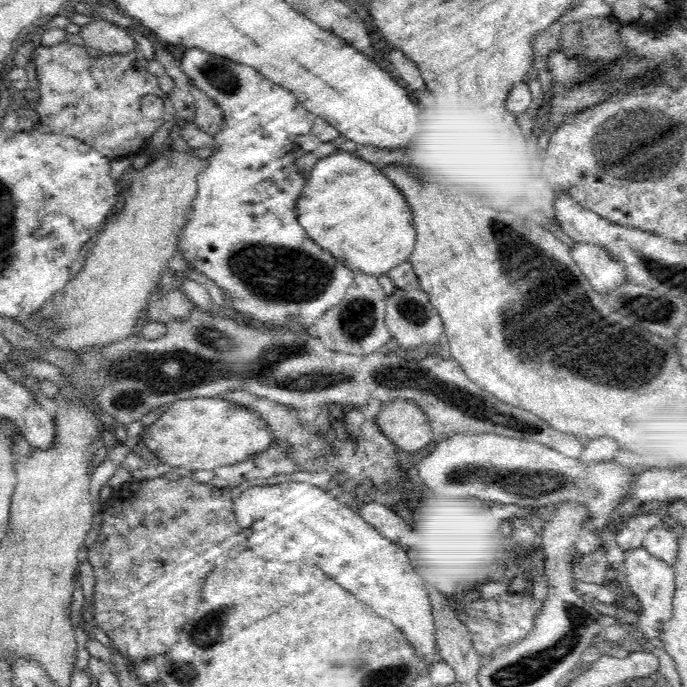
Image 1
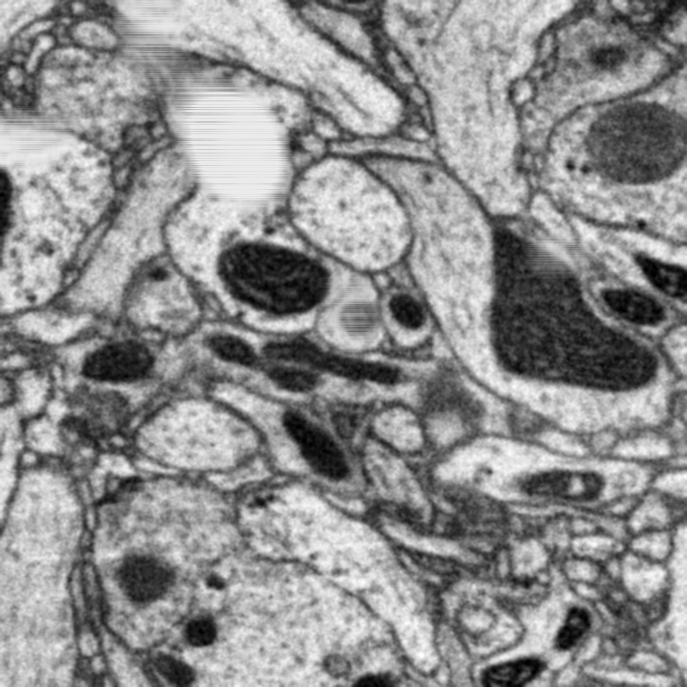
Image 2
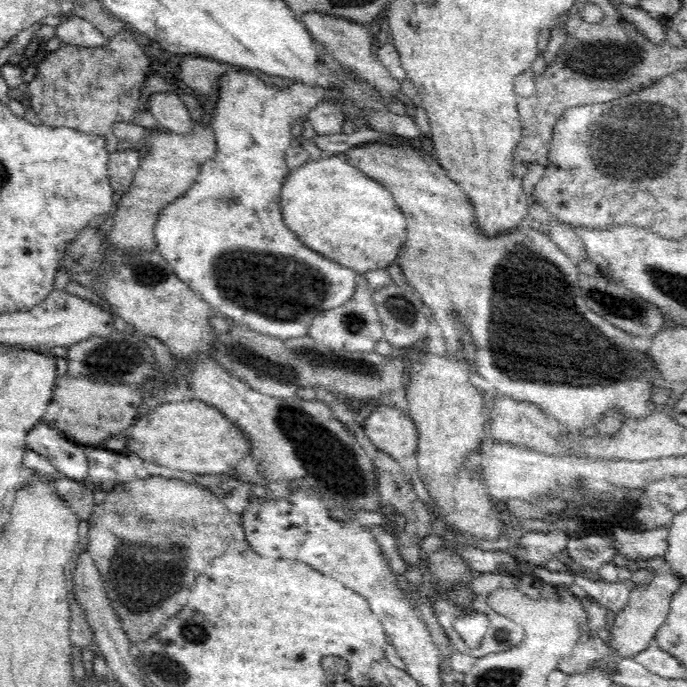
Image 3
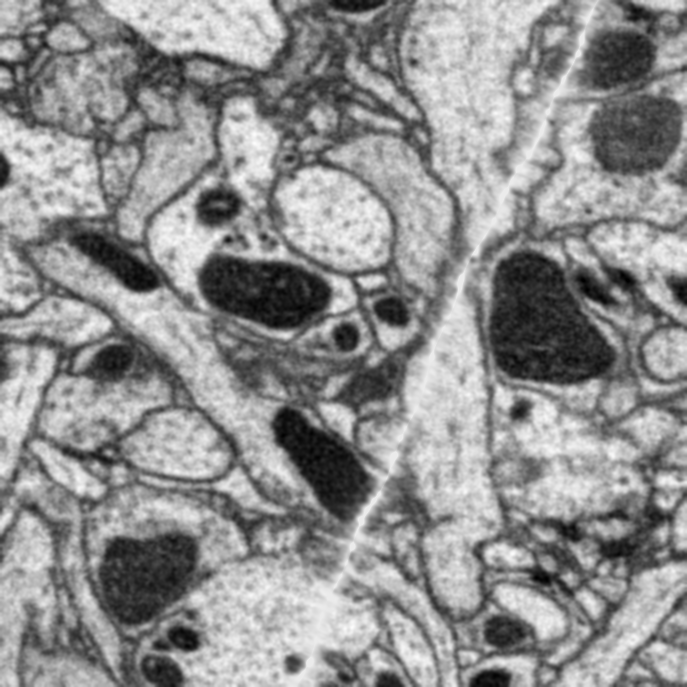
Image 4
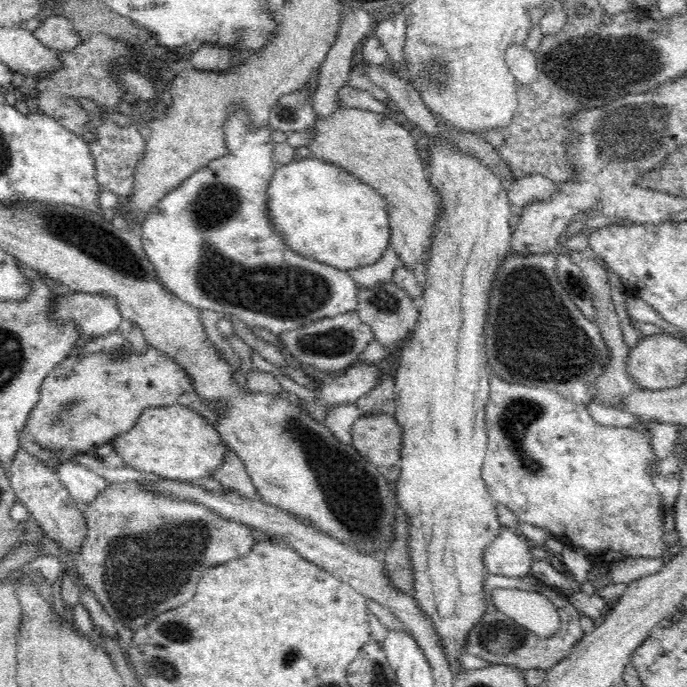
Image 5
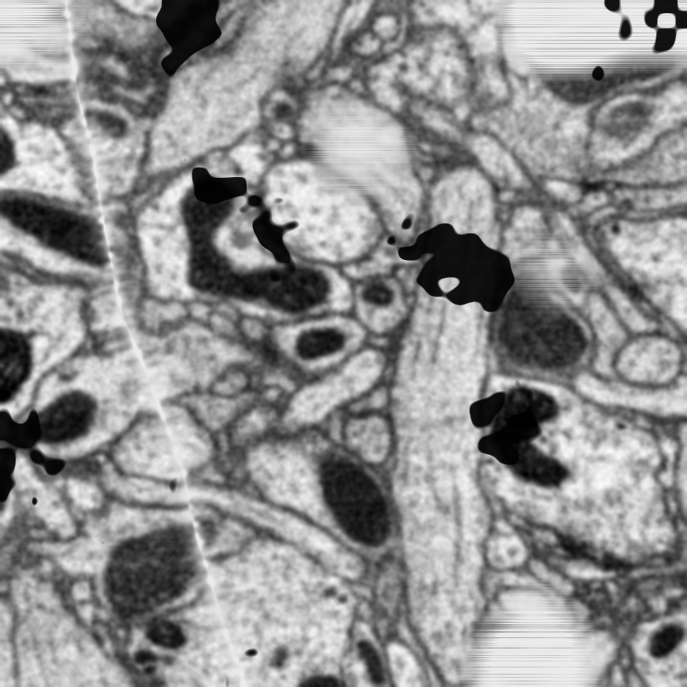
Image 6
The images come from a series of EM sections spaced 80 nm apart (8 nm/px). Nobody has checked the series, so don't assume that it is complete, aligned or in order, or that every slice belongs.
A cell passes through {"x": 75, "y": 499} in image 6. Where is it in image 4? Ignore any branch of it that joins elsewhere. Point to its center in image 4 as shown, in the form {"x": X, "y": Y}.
{"x": 70, "y": 471}

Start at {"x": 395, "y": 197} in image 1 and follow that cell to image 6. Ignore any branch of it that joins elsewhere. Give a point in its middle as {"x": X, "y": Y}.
{"x": 313, "y": 211}

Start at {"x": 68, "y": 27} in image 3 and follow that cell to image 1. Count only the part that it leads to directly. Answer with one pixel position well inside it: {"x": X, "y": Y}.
{"x": 109, "y": 39}

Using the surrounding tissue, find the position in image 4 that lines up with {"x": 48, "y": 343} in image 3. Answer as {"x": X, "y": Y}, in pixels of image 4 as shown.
{"x": 46, "y": 348}

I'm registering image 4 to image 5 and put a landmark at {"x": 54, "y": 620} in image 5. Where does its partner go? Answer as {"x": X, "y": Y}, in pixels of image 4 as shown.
{"x": 52, "y": 625}

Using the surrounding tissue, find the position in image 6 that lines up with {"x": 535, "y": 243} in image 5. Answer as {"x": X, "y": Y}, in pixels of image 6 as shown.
{"x": 534, "y": 238}

